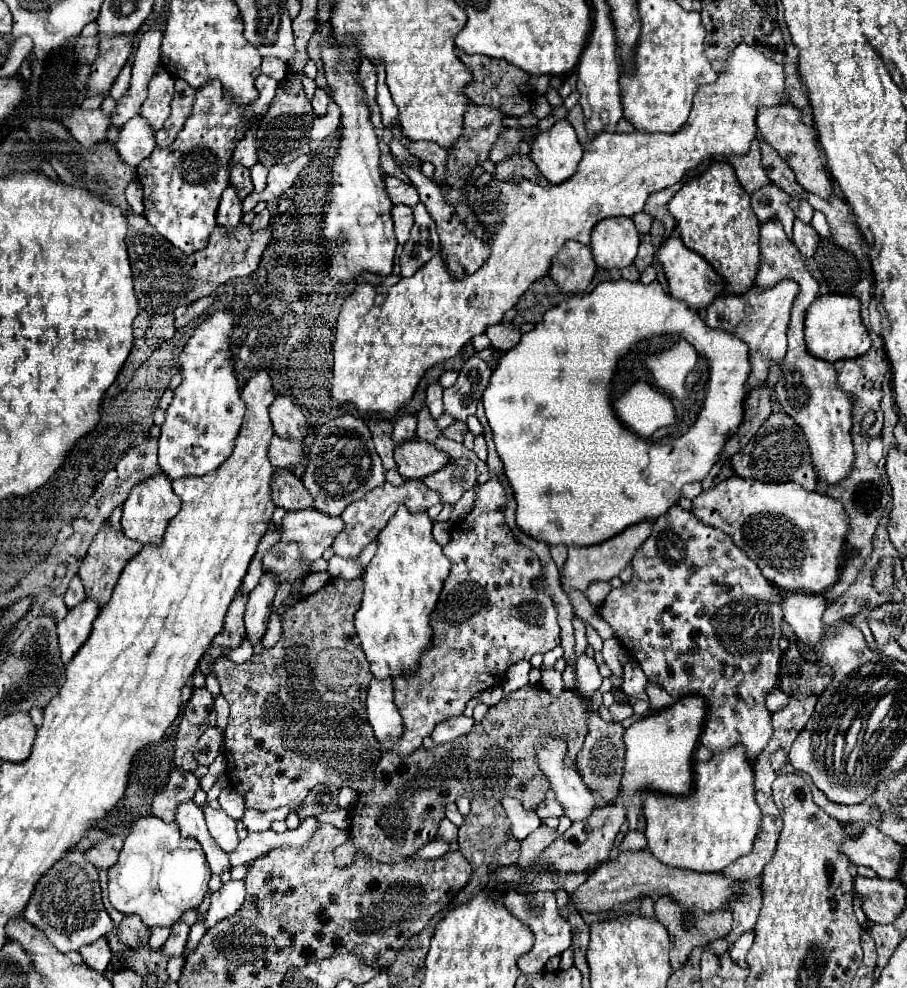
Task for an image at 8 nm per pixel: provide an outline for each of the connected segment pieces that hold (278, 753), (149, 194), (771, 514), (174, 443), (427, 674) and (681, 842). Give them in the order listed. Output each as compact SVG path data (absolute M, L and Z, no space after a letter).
M362 579L328 581L320 591L302 597L280 615L282 635L274 647L262 649L260 655L254 655L244 663L234 663L226 655L214 661L216 679L230 705L224 743L224 755L228 759L226 775L232 789L244 797L248 809L292 809L320 783L334 787L348 785L358 793L374 785L380 743L376 741L364 713L364 685L368 685L372 673L352 623L362 601L362 585Z
M260 75L258 79L260 97L248 107L240 107L236 101L224 97L222 85L218 81L198 89L192 115L178 137L168 147L156 147L150 157L136 167L136 177L144 191L144 217L162 237L166 237L186 255L204 249L212 229L216 227L218 201L222 191L230 185L228 163L238 139L244 137L246 131L242 117L250 113L266 115L268 105L274 99L278 81L266 75Z
M732 475L718 485L702 491L692 501L692 515L704 525L722 529L726 535L730 535L734 545L740 547L760 567L762 575L784 591L824 593L836 583L838 555L848 533L848 515L844 513L840 501L828 495L808 493L796 483L758 483L754 479Z
M232 307L216 311L194 329L180 353L182 383L174 389L174 401L166 409L166 421L158 437L158 463L170 479L204 477L216 471L232 453L234 437L240 431L246 411L232 359L230 335L234 321L236 313Z
M492 477L490 481L486 481L486 483L478 489L478 495L476 495L476 501L474 501L474 509L472 509L462 521L456 523L456 527L454 527L454 531L452 531L452 537L450 537L450 543L444 545L444 555L450 559L452 571L450 571L448 579L444 581L440 599L438 599L438 603L436 603L436 609L434 609L434 613L430 615L430 625L432 625L432 631L434 631L432 643L424 649L424 653L420 655L420 661L418 661L416 669L414 669L410 675L400 675L400 677L394 677L394 679L392 679L392 683L394 683L394 697L396 697L394 701L396 701L396 705L398 705L398 709L400 709L400 715L402 715L402 721L404 721L404 733L402 733L402 737L400 737L398 741L388 741L386 747L382 747L384 753L390 751L390 749L392 749L392 751L398 751L402 757L414 753L416 749L422 747L422 739L428 737L438 723L442 723L442 721L446 721L446 719L450 719L450 717L462 715L466 703L468 703L472 697L476 697L478 693L482 693L484 689L488 689L488 687L492 687L492 685L496 685L496 683L500 685L500 683L504 681L504 673L506 673L506 669L508 669L510 665L514 665L516 661L522 661L522 659L528 661L534 653L548 653L550 649L554 649L554 647L560 643L560 627L558 627L558 623L556 623L556 615L558 615L558 613L556 613L556 609L554 609L554 603L552 603L552 599L550 599L544 591L536 591L536 589L532 587L534 579L540 575L538 555L536 555L532 549L528 549L526 545L522 545L522 543L518 543L518 541L514 539L514 535L512 535L512 531L510 531L510 527L508 527L508 523L506 523L506 519L504 519L504 511L506 511L504 489L502 489L500 481L498 481L496 477Z
M744 745L714 753L710 761L694 763L694 785L688 795L646 791L644 805L648 849L670 867L692 871L722 871L752 851L760 833L762 809L754 797L754 771Z

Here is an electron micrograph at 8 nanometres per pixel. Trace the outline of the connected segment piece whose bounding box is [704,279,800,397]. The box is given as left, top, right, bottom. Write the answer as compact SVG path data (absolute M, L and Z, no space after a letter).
M782 279L774 287L758 289L758 285L750 287L742 295L722 295L708 307L706 323L714 329L728 331L740 337L750 347L750 377L746 383L746 397L762 387L768 379L772 367L778 367L786 355L786 329L790 321L790 311L800 293L800 285L794 279Z

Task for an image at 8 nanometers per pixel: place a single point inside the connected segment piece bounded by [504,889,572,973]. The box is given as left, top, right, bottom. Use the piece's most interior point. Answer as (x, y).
(538, 910)

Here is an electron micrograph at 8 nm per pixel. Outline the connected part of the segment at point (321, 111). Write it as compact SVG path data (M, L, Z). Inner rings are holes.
M318 89L316 91L316 95L314 95L314 99L312 99L312 107L314 107L314 113L316 113L316 117L322 117L322 115L326 115L326 107L328 107L328 95L322 91L322 89Z

